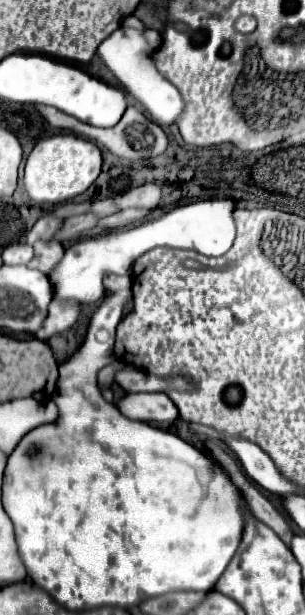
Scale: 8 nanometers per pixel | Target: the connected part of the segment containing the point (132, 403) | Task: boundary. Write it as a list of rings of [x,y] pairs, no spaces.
[[[127,394],[117,406],[123,416],[141,422],[173,422],[179,418],[177,406],[167,394]]]

